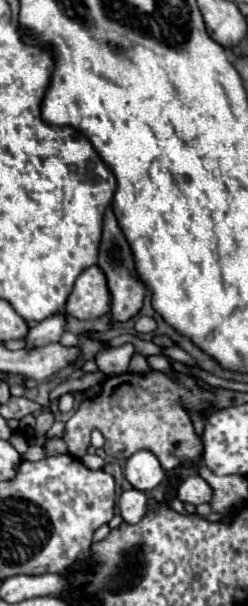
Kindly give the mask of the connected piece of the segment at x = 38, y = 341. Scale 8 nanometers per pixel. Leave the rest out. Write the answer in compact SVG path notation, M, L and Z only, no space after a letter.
M64 313L52 315L30 329L30 333L26 335L26 349L36 349L54 343L60 339L62 333L64 333Z

